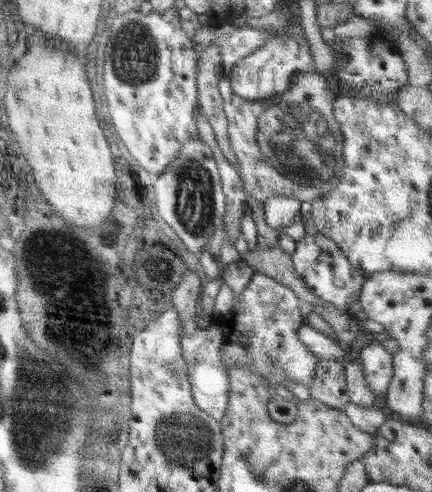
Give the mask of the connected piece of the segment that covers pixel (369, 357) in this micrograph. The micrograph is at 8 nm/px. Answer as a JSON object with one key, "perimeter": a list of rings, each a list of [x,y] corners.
{"perimeter":[[[372,341],[360,352],[364,380],[374,392],[374,396],[384,398],[394,373],[390,352],[384,350],[379,341]]]}

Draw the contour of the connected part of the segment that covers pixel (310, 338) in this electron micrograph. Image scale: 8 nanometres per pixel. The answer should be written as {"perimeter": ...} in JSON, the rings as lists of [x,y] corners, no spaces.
{"perimeter":[[[303,324],[296,331],[296,338],[314,354],[318,360],[344,362],[344,350],[347,348],[340,345],[335,339],[330,339],[326,334],[317,332],[311,326]]]}

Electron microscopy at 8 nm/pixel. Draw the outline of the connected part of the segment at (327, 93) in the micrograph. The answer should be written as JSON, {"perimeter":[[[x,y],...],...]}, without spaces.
{"perimeter":[[[229,69],[226,70],[227,74],[220,79],[218,88],[223,98],[223,111],[225,112],[228,128],[227,128],[227,139],[230,143],[230,148],[234,151],[235,159],[238,163],[238,169],[240,169],[239,177],[243,182],[243,190],[247,196],[251,196],[257,203],[257,205],[262,205],[269,198],[276,196],[288,196],[290,198],[295,198],[299,201],[313,201],[321,196],[324,196],[327,192],[330,192],[338,183],[339,176],[338,172],[345,167],[344,164],[344,154],[343,154],[343,136],[339,124],[335,121],[333,115],[333,104],[335,97],[339,93],[339,88],[337,84],[332,79],[331,75],[317,73],[315,70],[312,72],[302,72],[296,73],[293,77],[293,85],[286,92],[281,93],[277,97],[272,99],[260,100],[260,101],[249,101],[244,100],[241,96],[235,94],[231,89],[231,84],[229,81]]]}

